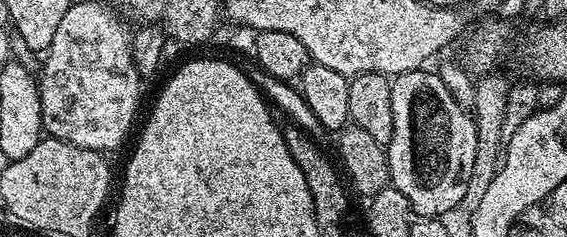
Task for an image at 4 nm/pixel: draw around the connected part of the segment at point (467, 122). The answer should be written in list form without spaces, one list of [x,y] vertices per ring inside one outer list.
[[[424,68],[413,69],[410,73],[398,73],[392,78],[391,111],[395,111],[395,131],[387,146],[389,180],[392,188],[407,195],[409,206],[417,217],[442,217],[467,192],[467,179],[471,179],[471,167],[475,163],[477,123],[470,113],[455,103],[436,72],[425,72]]]

